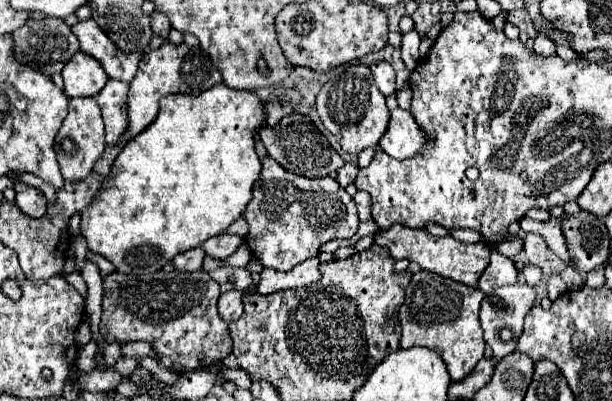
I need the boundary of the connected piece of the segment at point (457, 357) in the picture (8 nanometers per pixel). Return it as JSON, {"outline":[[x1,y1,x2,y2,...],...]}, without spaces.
{"outline":[[418,271,416,275,412,275,412,281,406,287,406,299,398,311,402,327,400,347,426,347,438,351,448,367,450,379,462,381,466,375,470,375,470,371,484,355,482,327,478,321,478,309,482,299,484,293,480,289,460,285,430,271]]}

